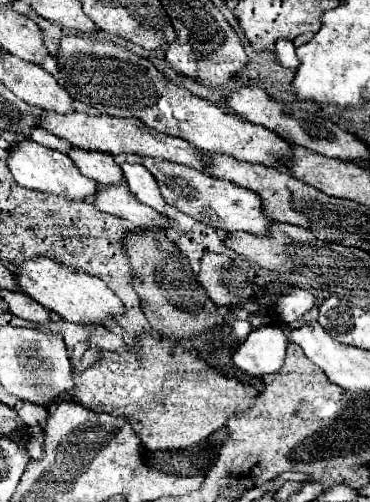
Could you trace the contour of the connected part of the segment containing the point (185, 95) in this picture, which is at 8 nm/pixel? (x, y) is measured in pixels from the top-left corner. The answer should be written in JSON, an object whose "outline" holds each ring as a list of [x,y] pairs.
{"outline":[[[66,34],[62,36],[54,58],[58,62],[60,76],[64,78],[62,86],[72,94],[72,98],[100,110],[102,114],[140,118],[146,126],[152,126],[158,132],[184,138],[192,146],[208,152],[228,152],[236,160],[244,162],[282,168],[280,160],[292,154],[290,144],[280,140],[280,136],[268,128],[222,112],[222,108],[214,106],[212,102],[202,100],[176,82],[168,80],[152,66],[150,60],[140,58],[124,46],[114,42],[100,42],[84,34]]]}

